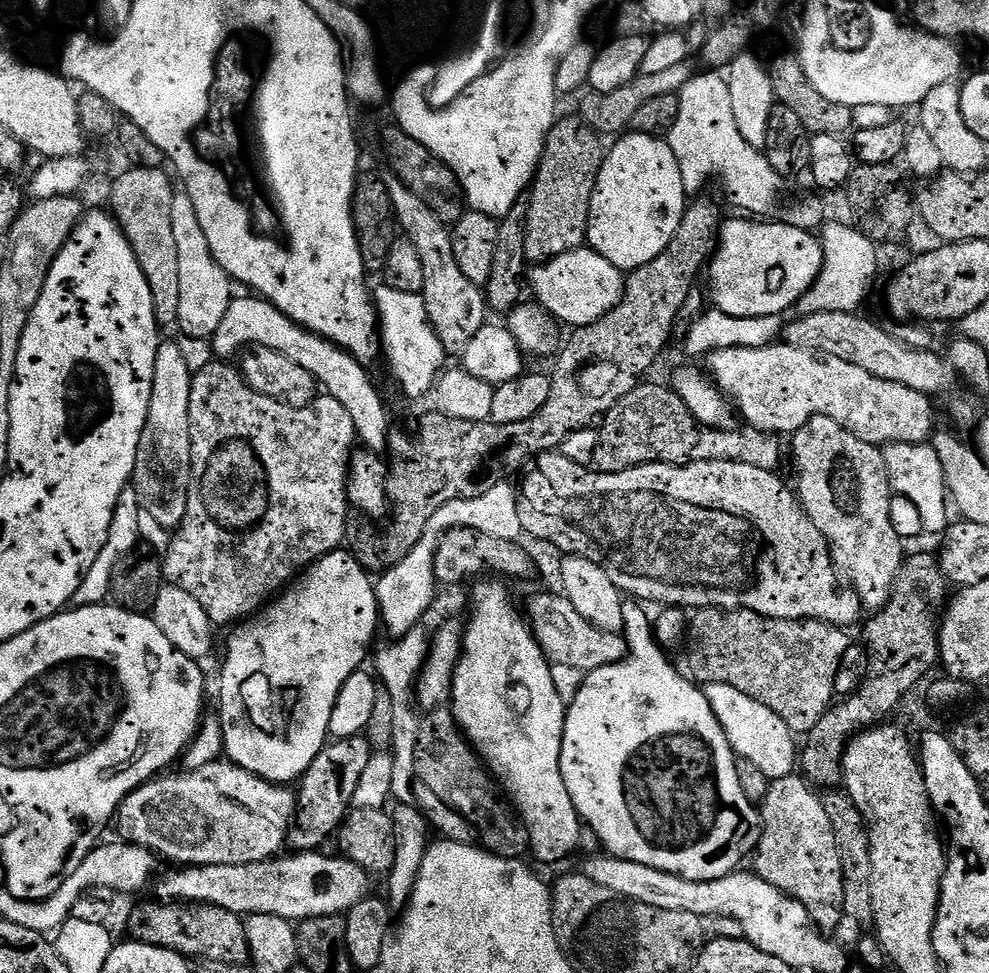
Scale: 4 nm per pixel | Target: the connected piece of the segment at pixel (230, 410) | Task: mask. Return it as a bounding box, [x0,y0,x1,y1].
[162,358,357,622]

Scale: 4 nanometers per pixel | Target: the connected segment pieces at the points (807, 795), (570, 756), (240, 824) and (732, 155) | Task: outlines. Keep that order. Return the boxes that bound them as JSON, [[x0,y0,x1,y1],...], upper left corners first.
[[751,774,846,934],[560,602,754,882],[114,759,297,866],[666,70,782,218]]

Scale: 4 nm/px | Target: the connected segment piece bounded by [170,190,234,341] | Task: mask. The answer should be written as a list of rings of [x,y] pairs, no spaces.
[[[174,191],[170,219],[174,229],[174,243],[178,249],[178,328],[192,340],[207,341],[218,330],[218,326],[222,326],[222,318],[226,318],[226,310],[234,299],[234,284],[228,272],[218,266],[210,250],[210,242],[206,242],[206,234],[198,223],[194,202],[188,197],[187,191]]]

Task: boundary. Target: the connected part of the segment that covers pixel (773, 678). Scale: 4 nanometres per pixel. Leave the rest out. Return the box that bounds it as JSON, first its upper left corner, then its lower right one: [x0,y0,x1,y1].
[687,609,850,736]

